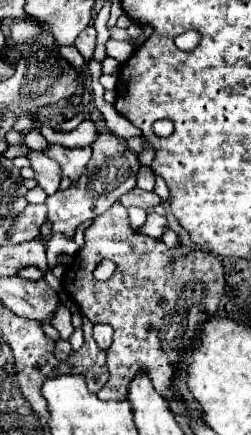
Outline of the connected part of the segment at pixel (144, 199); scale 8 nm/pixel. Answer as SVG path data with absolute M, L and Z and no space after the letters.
M133 188L131 192L123 194L119 198L119 202L125 206L125 208L131 208L131 206L137 206L137 208L143 208L143 210L153 210L161 198L155 194L155 192L145 192L145 190L139 190L139 188Z

